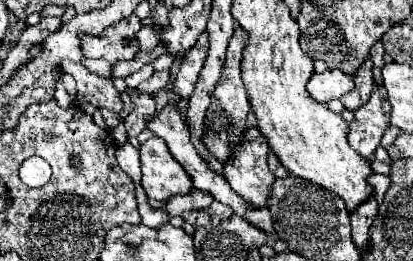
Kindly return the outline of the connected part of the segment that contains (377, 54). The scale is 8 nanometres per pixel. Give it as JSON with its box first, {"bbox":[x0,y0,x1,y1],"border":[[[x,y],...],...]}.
{"bbox":[371,40,385,84],"border":[[[377,40],[375,44],[373,44],[373,48],[371,48],[371,58],[373,58],[373,64],[375,64],[375,70],[373,70],[373,76],[375,76],[375,82],[379,82],[381,84],[381,68],[383,68],[383,54],[385,54],[385,50],[383,50],[383,42],[381,40]]]}

